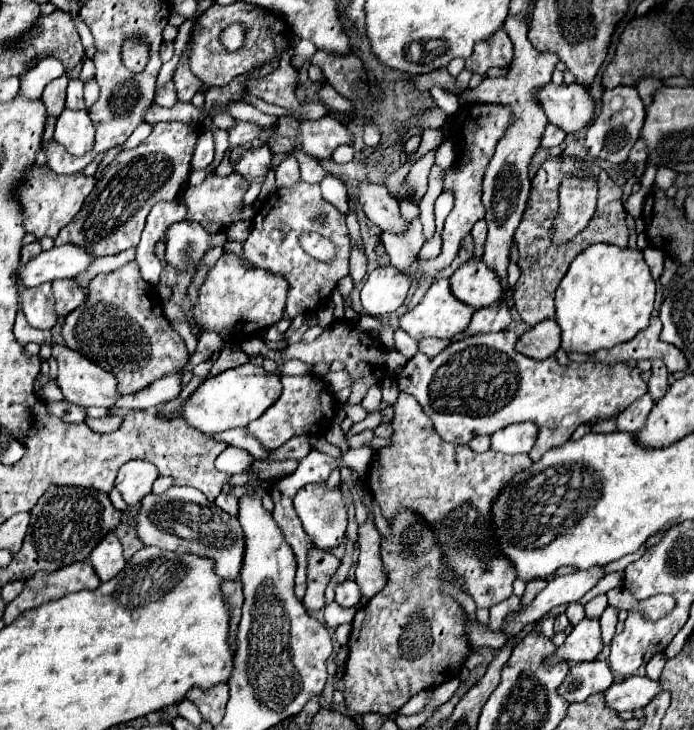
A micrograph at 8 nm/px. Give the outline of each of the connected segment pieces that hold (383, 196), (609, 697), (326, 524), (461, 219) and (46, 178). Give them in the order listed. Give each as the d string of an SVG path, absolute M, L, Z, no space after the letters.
M362 182L358 186L358 204L364 214L382 230L404 230L408 220L402 220L398 214L398 200L388 194L388 190L380 184Z
M630 676L620 684L612 684L606 690L606 704L616 710L638 710L644 708L652 698L656 698L662 690L660 682L650 680L648 676Z
M308 484L296 494L294 508L316 548L328 550L344 544L348 516L338 488L330 490L326 484Z
M462 104L460 110L456 114L450 116L450 128L452 128L452 138L458 142L458 156L456 162L444 170L444 190L452 190L454 192L454 208L446 218L444 224L444 232L442 232L442 252L440 256L432 258L432 260L422 260L418 258L418 288L414 290L408 310L412 310L428 292L428 288L432 286L436 274L444 268L448 268L454 260L454 256L460 250L462 240L470 234L472 226L484 218L484 204L480 200L482 196L482 178L486 172L488 162L492 160L494 148L498 144L498 140L504 136L508 124L512 120L512 110L508 106L502 104Z
M34 166L32 178L28 178L28 186L24 186L24 194L20 194L20 200L24 202L26 232L32 232L36 238L42 238L42 236L56 238L60 228L64 228L76 216L76 212L80 212L94 184L96 180L92 176L84 176L84 174L60 176L60 174L54 174L50 168Z

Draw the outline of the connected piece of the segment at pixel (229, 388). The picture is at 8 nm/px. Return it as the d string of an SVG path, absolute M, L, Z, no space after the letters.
M246 362L242 366L230 368L218 376L212 376L200 384L200 388L190 396L184 408L184 420L204 434L222 432L236 426L248 426L266 408L270 408L282 394L282 382L278 374L266 372L264 366Z

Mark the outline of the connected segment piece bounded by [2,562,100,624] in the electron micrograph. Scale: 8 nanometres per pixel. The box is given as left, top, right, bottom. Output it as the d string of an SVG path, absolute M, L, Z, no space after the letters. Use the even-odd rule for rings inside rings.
M74 562L56 572L36 572L24 580L24 590L6 606L2 620L12 624L22 612L78 590L96 590L100 578L88 562Z

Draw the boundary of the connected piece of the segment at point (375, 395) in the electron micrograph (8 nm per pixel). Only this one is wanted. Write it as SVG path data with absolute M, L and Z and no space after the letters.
M372 386L372 390L368 390L368 394L366 394L364 402L362 402L362 408L364 408L366 412L376 412L378 406L380 406L380 402L382 402L380 386Z

